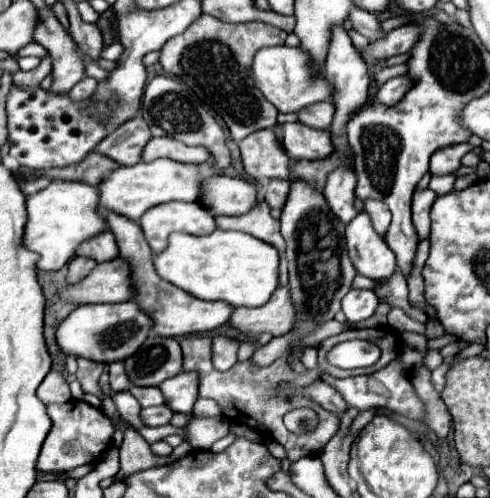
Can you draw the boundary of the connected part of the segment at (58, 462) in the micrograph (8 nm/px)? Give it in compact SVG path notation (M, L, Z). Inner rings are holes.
M86 401L48 405L48 415L52 419L52 429L38 455L38 461L36 461L38 471L62 473L72 467L88 465L90 459L98 459L112 445L112 435L114 435L112 421L100 409L88 405Z

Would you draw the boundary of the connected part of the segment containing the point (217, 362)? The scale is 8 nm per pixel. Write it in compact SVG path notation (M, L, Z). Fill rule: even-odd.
M216 335L212 339L212 363L218 371L228 371L238 359L236 359L236 353L238 353L238 341L232 339L232 337L222 337L222 335Z

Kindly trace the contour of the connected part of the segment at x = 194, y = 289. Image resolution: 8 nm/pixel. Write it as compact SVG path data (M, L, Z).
M216 229L204 237L172 233L166 249L154 255L154 269L164 281L198 299L226 301L232 307L260 307L278 287L278 251L242 231Z

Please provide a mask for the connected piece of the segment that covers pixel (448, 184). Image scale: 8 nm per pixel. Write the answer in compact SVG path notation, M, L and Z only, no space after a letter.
M446 175L446 177L432 177L428 187L436 195L446 195L446 193L450 193L454 189L454 181L456 181L456 177L450 177L450 175Z

